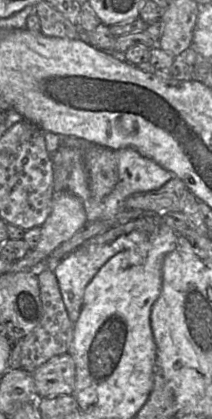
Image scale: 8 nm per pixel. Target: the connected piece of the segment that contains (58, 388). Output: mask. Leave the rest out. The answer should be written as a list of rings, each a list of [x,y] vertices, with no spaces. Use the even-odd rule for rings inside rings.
[[[69,353],[56,355],[39,366],[32,377],[39,397],[72,395],[75,388],[75,364]]]

